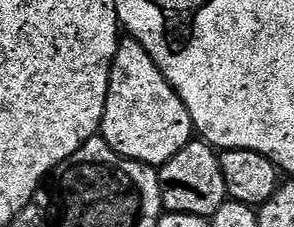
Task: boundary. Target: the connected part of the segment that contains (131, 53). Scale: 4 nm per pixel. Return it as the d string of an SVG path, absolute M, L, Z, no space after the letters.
M132 39L118 40L115 59L109 72L107 103L103 111L99 133L119 156L154 167L167 164L172 157L179 155L179 151L183 151L183 147L187 147L189 141L194 140L193 120L183 99L179 99L179 95L173 90L171 83L167 83L163 71L159 71L159 67L155 63L155 59L151 59L151 55L147 55L147 51L143 51L139 42Z

